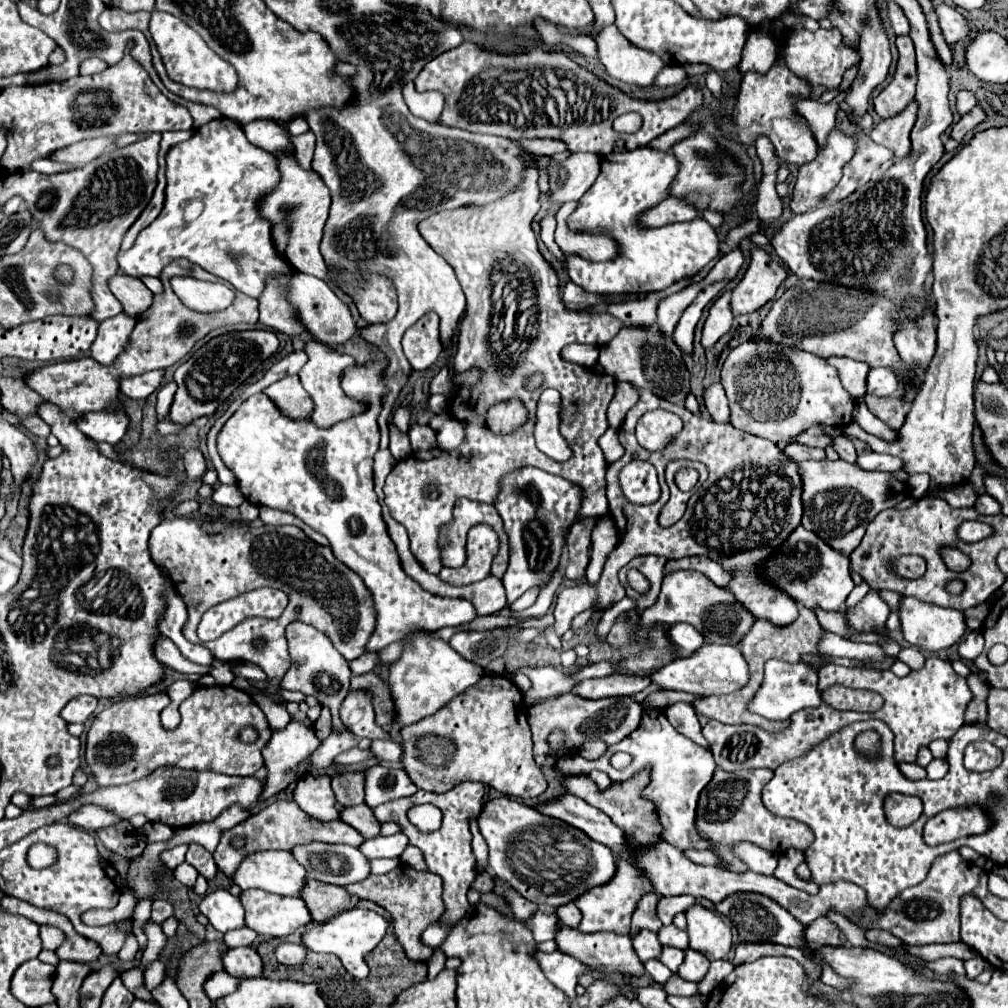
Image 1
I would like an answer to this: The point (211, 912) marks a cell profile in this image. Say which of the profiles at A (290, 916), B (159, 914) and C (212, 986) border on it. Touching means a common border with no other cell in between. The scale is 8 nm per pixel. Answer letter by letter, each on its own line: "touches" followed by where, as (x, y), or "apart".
A: touches (244, 910)
B: apart
C: apart

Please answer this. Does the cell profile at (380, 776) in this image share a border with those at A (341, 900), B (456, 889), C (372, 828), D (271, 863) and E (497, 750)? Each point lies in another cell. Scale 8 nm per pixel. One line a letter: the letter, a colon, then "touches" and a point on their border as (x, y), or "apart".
A: apart
B: touches (396, 798)
C: touches (369, 805)
D: apart
E: touches (411, 778)

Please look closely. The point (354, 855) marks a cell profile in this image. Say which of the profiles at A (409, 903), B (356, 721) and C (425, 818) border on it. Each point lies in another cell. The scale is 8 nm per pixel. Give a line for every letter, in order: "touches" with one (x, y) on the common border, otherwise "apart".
A: touches (359, 881)
B: apart
C: apart

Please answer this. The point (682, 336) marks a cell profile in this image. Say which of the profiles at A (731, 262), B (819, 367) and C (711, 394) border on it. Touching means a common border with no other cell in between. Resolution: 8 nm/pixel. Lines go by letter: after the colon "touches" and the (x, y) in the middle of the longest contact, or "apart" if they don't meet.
A: touches (717, 281)
B: apart
C: apart

